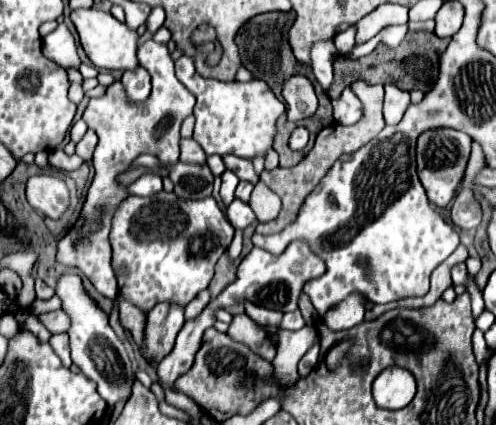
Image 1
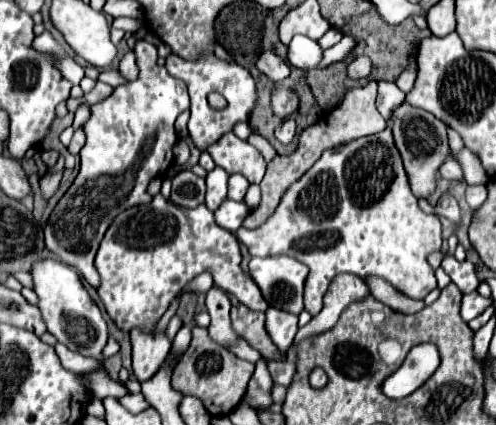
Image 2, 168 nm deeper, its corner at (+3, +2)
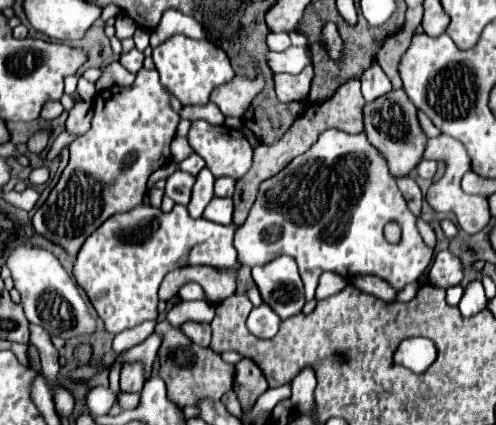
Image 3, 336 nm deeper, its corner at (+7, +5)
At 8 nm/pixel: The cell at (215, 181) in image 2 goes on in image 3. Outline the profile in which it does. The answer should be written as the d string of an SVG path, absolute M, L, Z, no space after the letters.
M201 169L201 173L197 175L197 181L195 181L195 187L193 187L191 201L187 205L187 211L189 211L189 215L193 219L201 217L205 207L213 199L213 183L215 183L215 177L211 175L211 171L209 169Z

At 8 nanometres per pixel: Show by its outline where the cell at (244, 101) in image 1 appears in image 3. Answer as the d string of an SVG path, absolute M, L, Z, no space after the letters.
M173 35L167 41L163 41L159 47L153 49L153 63L155 69L159 71L159 81L183 103L183 105L205 105L209 101L209 93L217 87L223 85L225 81L231 81L235 71L231 69L229 57L225 55L225 51L217 45L213 45L207 39L191 39L185 35Z

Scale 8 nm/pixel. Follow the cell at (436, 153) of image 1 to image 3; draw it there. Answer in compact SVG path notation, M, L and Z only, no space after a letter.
M393 89L391 93L385 93L385 97L377 97L377 101L371 101L365 105L363 113L365 113L365 135L369 143L385 157L389 171L395 177L409 175L415 169L417 161L423 159L427 137L419 127L417 109L409 101L409 97L405 97L405 91Z

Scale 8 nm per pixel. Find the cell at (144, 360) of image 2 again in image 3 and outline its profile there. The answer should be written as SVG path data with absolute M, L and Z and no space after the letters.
M139 363L123 365L121 367L121 391L125 393L141 393L143 389L143 369Z

